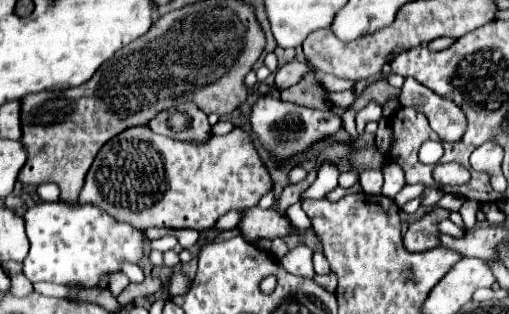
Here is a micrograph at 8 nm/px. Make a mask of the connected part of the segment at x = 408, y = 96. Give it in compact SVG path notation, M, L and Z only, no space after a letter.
M412 77L404 81L400 103L404 107L414 107L416 111L424 113L430 127L438 133L440 141L456 143L464 135L464 127L466 127L464 111L460 111L460 107L450 99L436 95L434 91L420 85Z

